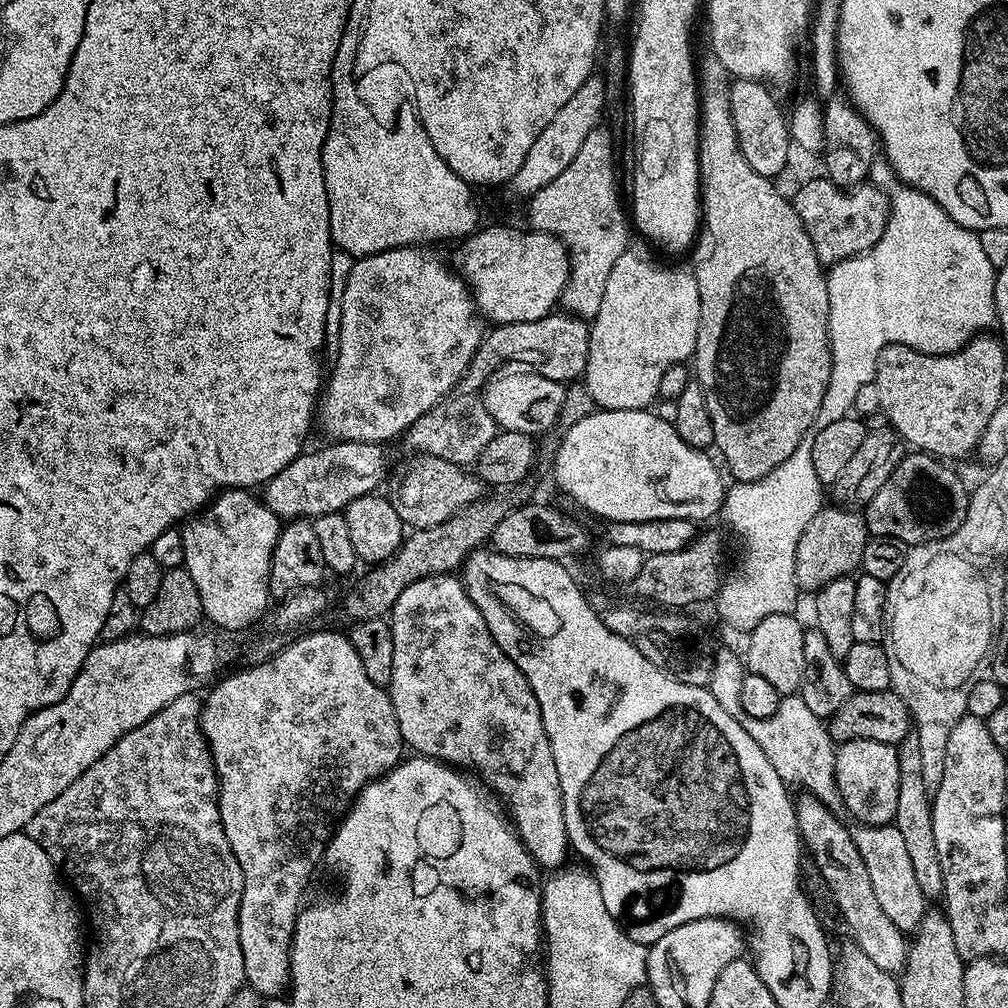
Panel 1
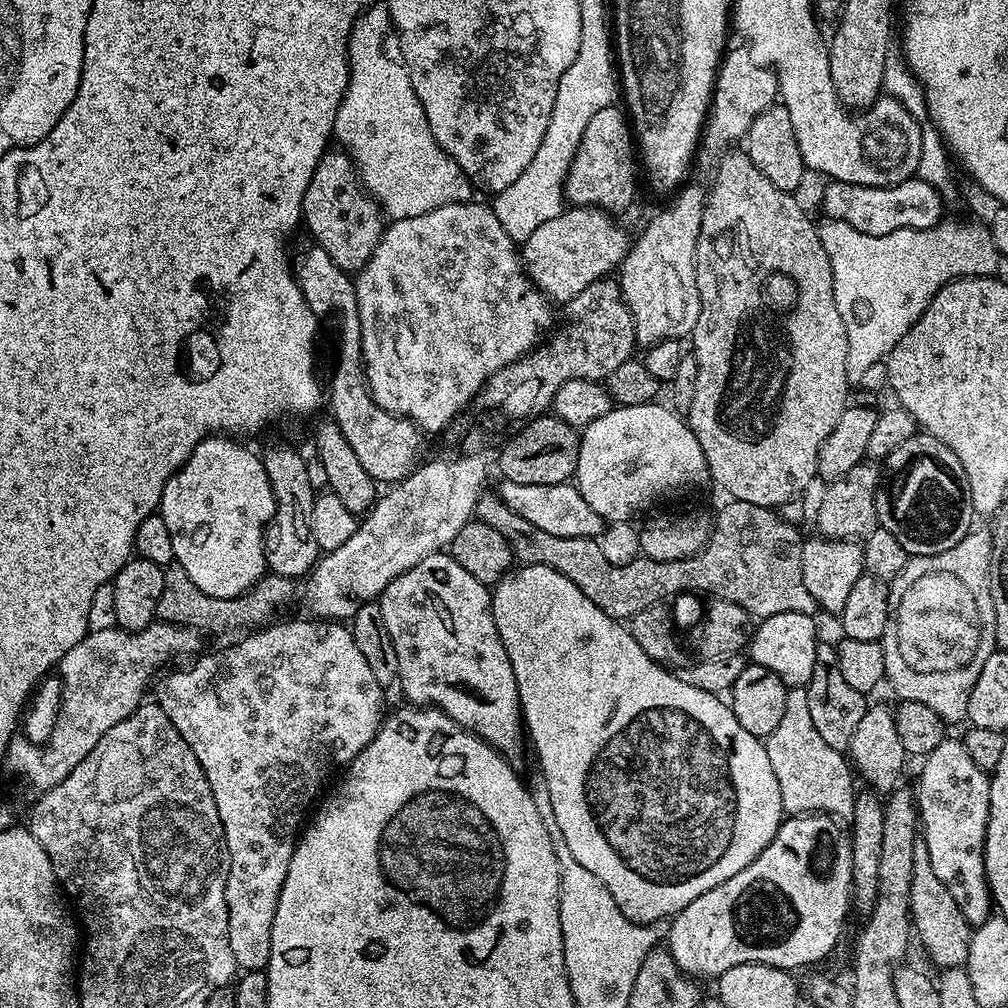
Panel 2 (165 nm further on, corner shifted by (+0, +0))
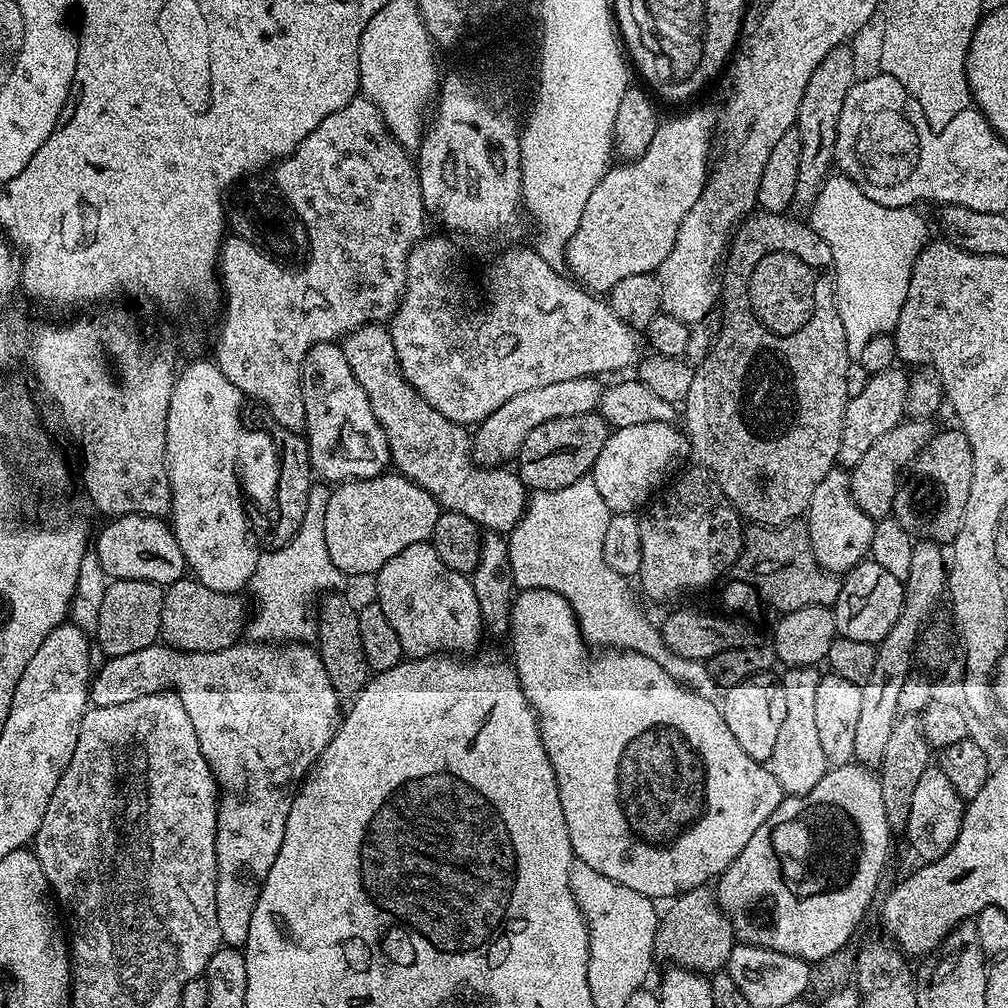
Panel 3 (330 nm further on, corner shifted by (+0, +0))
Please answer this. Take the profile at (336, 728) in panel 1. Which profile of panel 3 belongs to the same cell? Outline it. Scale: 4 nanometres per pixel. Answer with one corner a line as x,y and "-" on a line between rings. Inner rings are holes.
157,642
146,646
146,650
134,650
134,654
122,654
121,656
107,657
103,662
104,665
100,669
95,669
94,675
90,680
90,687
88,690
89,701
95,707
101,708
102,706
122,706
122,702
134,702
134,698
142,698
143,696
149,696
155,692
163,692
165,690
171,690
175,692
178,698
182,698
182,706
186,706
186,714
190,714
190,722
194,722
194,734
198,734
198,746
202,750
202,754
206,758
206,762
210,766
212,776
215,778
219,791
223,793
219,797
218,807
216,810
216,909
218,910
218,930
220,931
221,941
229,948
243,949
246,938
250,934
250,920
254,918
254,906
258,906
258,894
262,890
262,886
266,882
266,874
270,874
270,866
274,866
274,858
278,858
278,850
282,846
282,834
286,834
286,818
290,814
290,806
294,802
296,797
296,790
300,787
303,779
307,776
308,772
312,769
316,759
322,754
322,750
326,750
326,746
330,746
330,740
334,738
334,734
340,729
340,721
342,719
342,697
334,690
332,685
332,674
326,665
324,665
324,658
320,655
319,651
315,647
309,646
304,642
237,642
231,644
228,648
223,648
217,652
180,652
176,648
169,648
167,644
163,642

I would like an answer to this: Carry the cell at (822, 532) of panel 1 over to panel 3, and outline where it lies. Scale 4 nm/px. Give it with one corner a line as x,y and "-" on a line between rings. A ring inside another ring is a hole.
906,418
894,430
882,434
866,454
862,454
862,462
858,462
850,470
852,481
850,490
854,502
871,520
887,520
893,515
892,503
896,497
896,489
901,487
900,471
911,469
916,456
932,440
934,435
932,420
913,420

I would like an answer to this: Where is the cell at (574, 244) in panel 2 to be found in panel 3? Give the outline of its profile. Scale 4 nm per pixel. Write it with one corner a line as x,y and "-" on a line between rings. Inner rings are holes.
692,108
689,112
684,112
681,116
666,121
665,124
664,121
657,123
654,138
650,138
650,146
646,146
646,150
641,156
634,160
617,163
617,168
616,165
609,167
608,172
602,178
602,182
598,182
598,186
594,186
593,192
590,193
590,199
586,201
586,210
582,210
582,218
578,221
578,230
574,230
574,238
570,238
568,248
564,251
567,271
574,277
575,283
587,288
593,294
608,294
611,293
614,286
618,286
618,282
622,282
622,278
630,278
630,274
655,273
659,269
660,263
666,258
666,254
670,254
670,250
674,246
674,238
678,238
678,226
682,226
682,218
686,218
686,214
690,212
690,206
694,206
694,202
698,202
698,198
704,189
704,183
708,181
710,171
708,151
711,148
713,151
714,129
717,124
717,109

